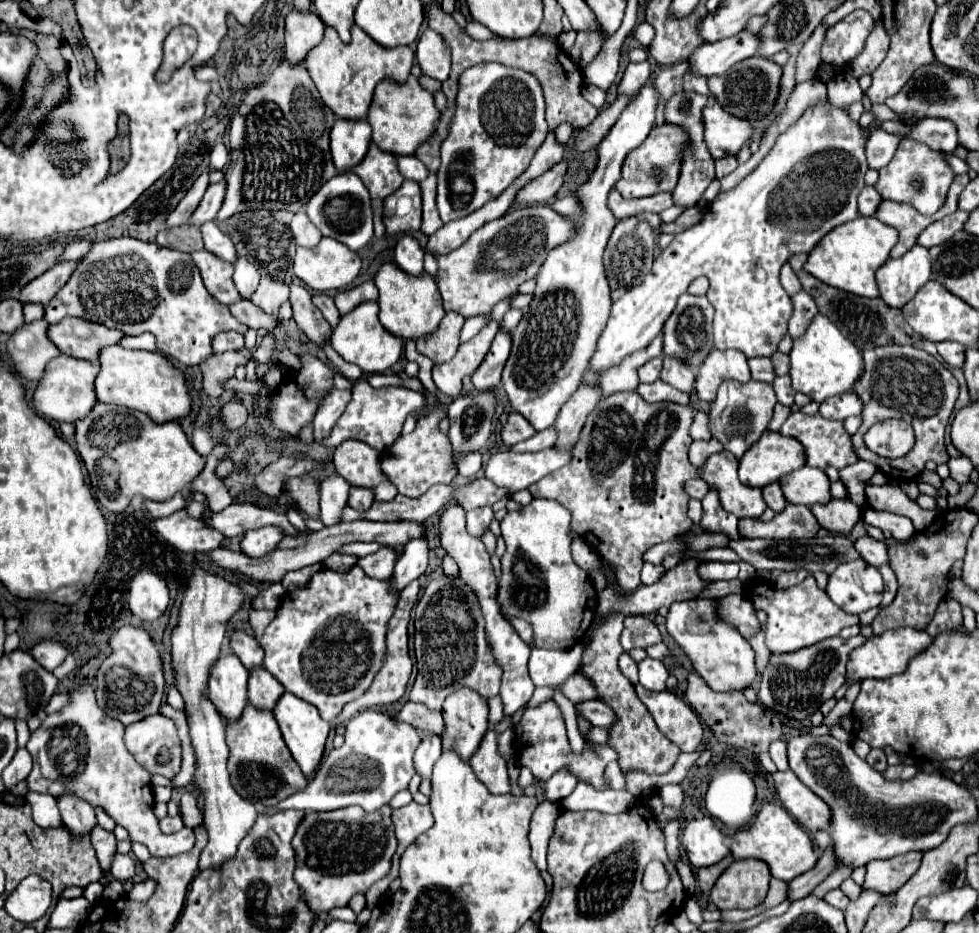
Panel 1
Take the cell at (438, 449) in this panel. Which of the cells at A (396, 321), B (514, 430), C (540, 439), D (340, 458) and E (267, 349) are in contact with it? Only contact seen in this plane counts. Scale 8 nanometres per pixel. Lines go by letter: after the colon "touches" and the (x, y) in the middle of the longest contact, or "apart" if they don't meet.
A: apart
B: apart
C: apart
D: touches (387, 475)
E: apart

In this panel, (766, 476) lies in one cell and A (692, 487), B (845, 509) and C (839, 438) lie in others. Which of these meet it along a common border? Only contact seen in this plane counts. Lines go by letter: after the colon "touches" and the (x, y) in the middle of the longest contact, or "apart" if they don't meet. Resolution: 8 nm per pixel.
A: apart
B: apart
C: touches (799, 442)

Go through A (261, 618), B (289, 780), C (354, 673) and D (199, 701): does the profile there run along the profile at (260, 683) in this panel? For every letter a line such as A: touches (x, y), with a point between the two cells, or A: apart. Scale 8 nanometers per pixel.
A: apart
B: touches (259, 707)
C: touches (274, 677)
D: apart

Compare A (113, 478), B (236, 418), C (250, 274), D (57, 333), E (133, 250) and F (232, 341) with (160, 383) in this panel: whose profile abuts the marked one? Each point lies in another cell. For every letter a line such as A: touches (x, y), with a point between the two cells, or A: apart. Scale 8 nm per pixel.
A: touches (137, 410)
B: apart
C: apart
D: touches (105, 346)
E: touches (164, 354)
F: apart

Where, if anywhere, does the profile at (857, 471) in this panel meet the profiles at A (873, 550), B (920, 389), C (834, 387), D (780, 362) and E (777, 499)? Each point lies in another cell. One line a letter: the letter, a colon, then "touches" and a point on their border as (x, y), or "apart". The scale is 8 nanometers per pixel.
A: apart
B: touches (871, 462)
C: apart
D: apart
E: apart

